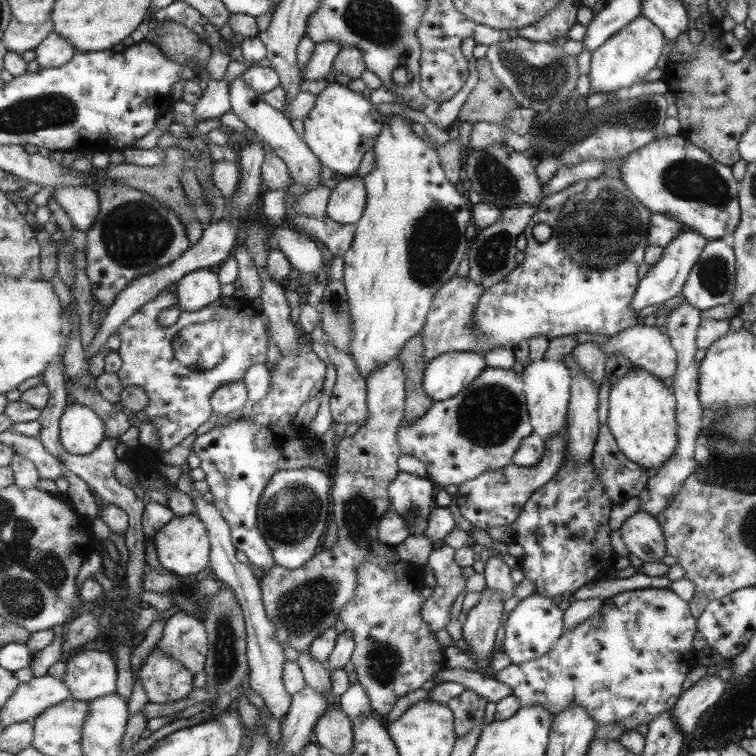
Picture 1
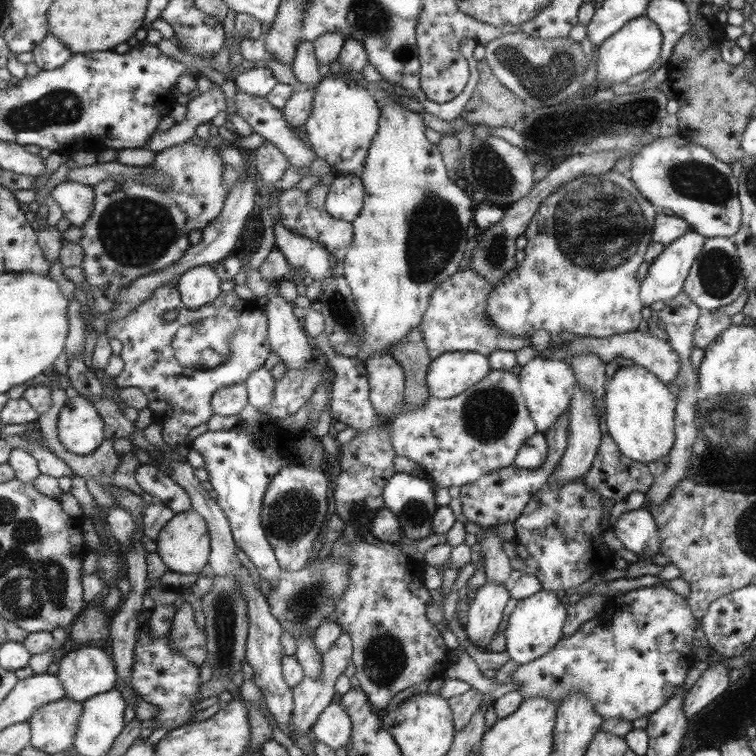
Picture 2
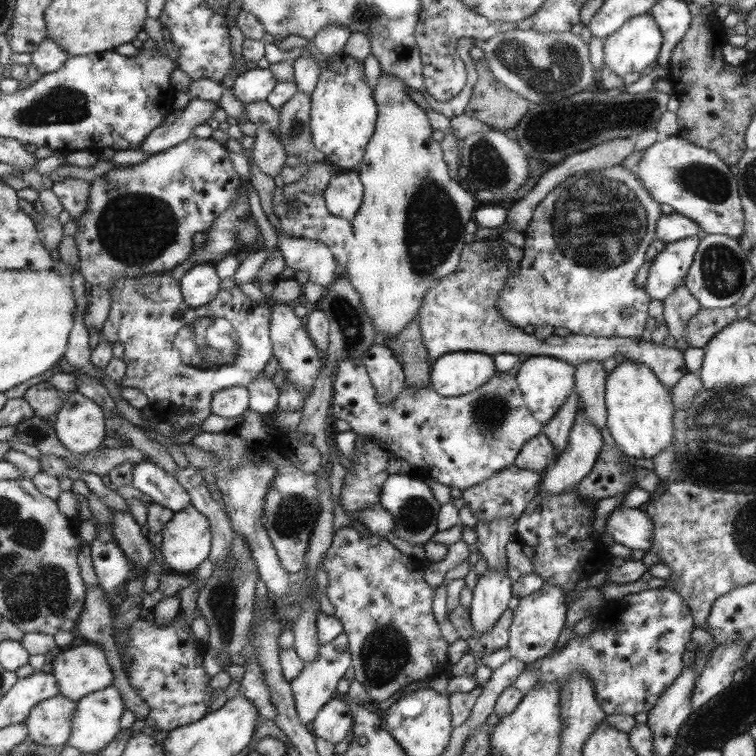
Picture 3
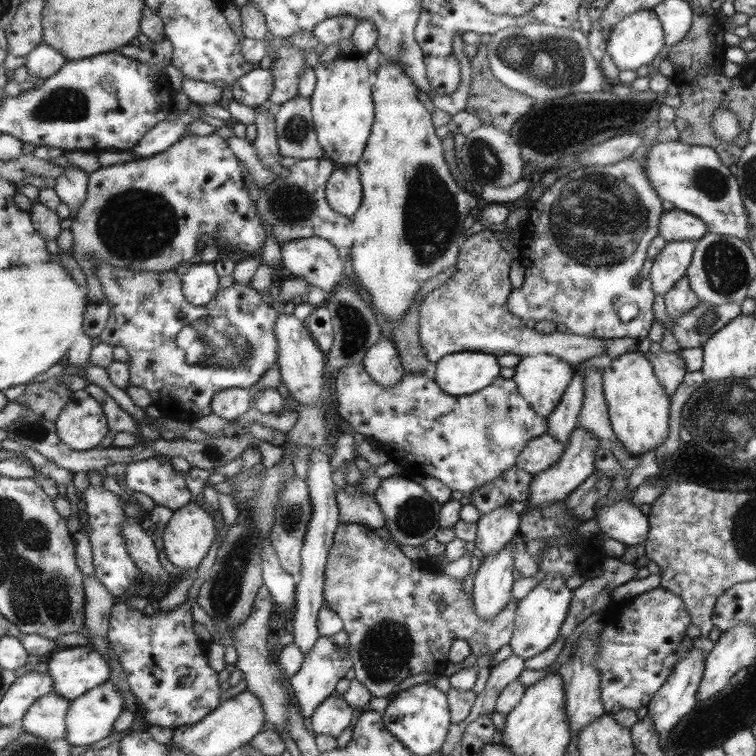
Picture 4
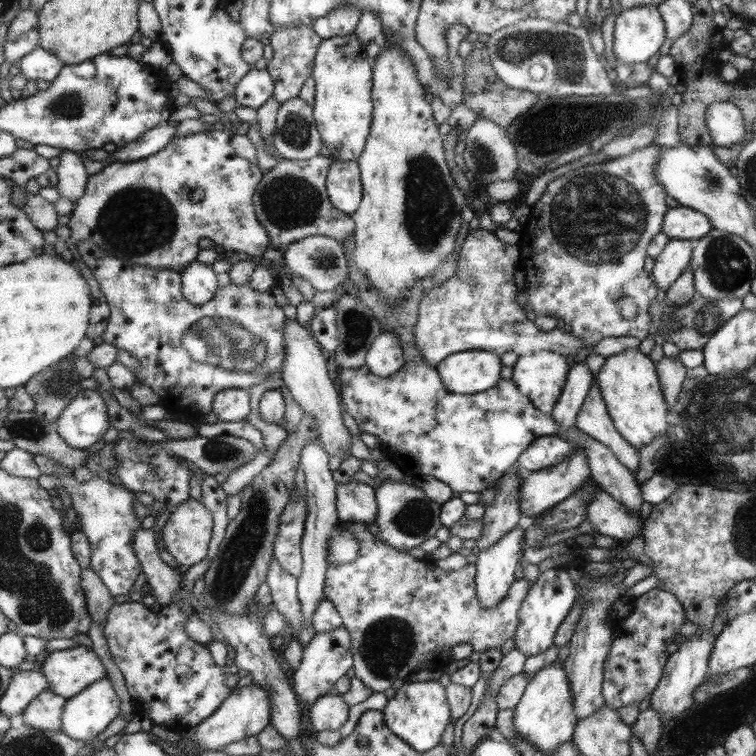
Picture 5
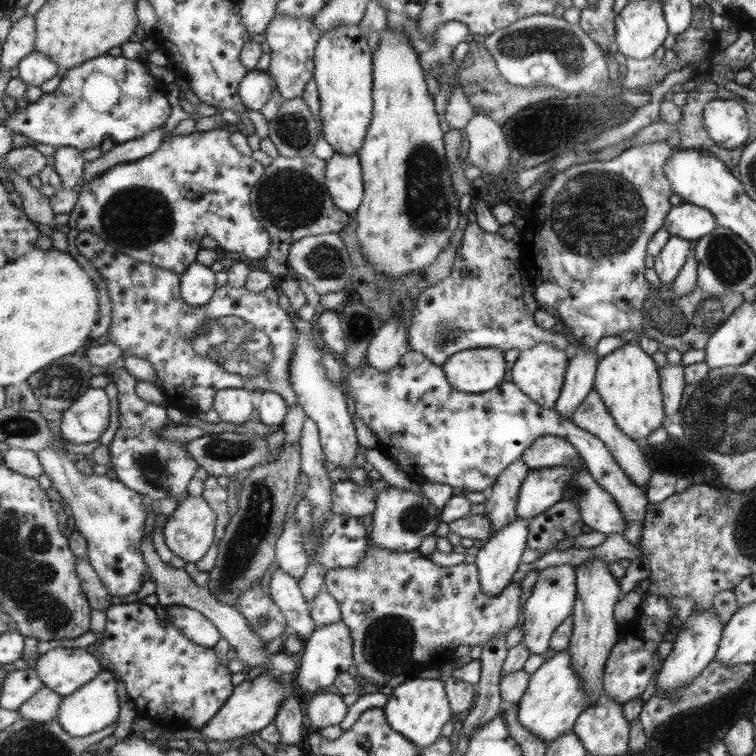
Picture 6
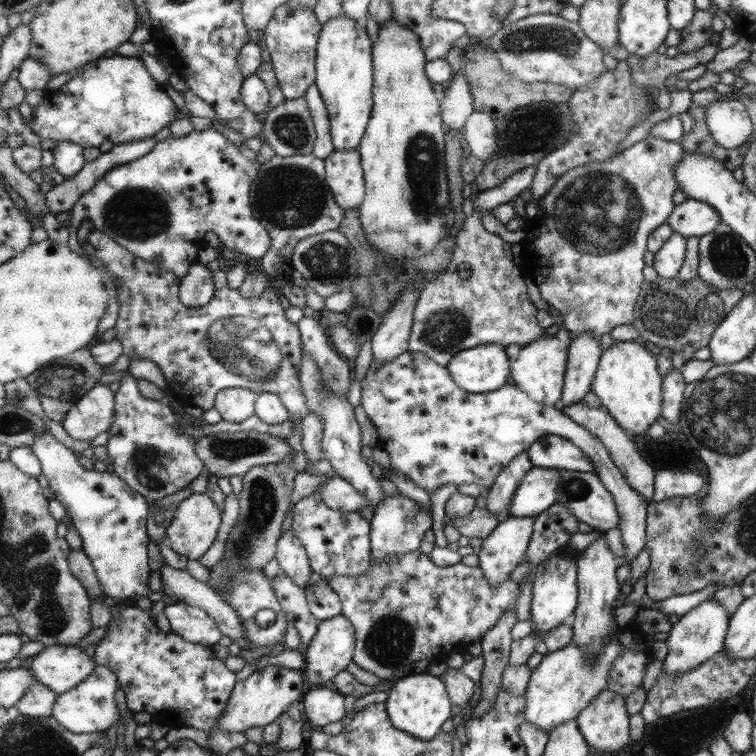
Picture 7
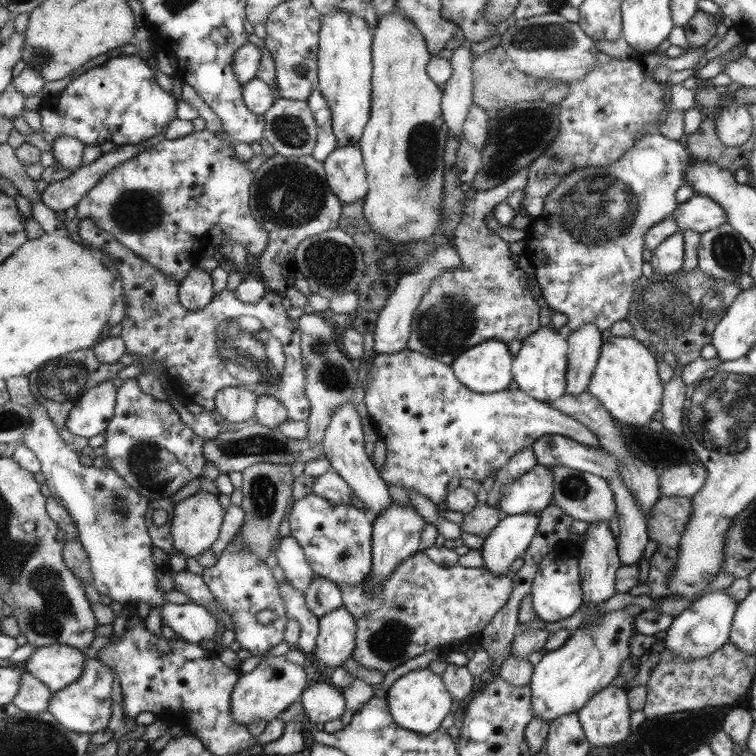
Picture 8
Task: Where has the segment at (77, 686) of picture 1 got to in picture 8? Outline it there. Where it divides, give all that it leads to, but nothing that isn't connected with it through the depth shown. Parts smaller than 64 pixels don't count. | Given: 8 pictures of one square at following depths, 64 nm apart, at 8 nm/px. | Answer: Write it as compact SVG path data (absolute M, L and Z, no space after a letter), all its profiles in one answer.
M65 644L38 647L29 656L27 672L58 693L84 675L84 654Z

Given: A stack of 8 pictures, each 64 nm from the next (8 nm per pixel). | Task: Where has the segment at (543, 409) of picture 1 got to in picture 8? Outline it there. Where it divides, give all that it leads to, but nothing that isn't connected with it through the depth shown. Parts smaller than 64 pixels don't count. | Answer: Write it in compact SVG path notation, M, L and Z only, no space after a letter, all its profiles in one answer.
M552 325L541 326L535 334L524 339L522 350L514 360L514 379L518 389L547 404L564 396L567 388L569 347L567 339L562 339Z

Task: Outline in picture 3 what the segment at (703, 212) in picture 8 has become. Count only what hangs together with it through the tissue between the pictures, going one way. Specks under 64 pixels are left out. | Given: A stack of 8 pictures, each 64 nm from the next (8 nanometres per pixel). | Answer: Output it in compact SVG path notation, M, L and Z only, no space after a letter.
M666 210L659 219L656 239L668 244L684 240L688 236L701 237L703 236L702 229L688 217Z

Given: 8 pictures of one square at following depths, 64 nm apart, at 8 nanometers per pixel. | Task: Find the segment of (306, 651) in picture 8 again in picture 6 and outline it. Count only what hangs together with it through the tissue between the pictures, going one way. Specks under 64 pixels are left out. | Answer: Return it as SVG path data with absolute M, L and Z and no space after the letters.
M276 567L268 582L268 593L279 605L288 621L288 626L306 641L315 629L315 624L309 605L303 599L299 582L285 570Z

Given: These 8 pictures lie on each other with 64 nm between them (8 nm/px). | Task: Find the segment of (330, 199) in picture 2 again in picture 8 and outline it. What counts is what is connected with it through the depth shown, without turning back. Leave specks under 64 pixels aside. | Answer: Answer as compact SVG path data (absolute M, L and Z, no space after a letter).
M336 147L323 163L326 165L327 183L343 204L356 203L366 198L367 167L360 147Z

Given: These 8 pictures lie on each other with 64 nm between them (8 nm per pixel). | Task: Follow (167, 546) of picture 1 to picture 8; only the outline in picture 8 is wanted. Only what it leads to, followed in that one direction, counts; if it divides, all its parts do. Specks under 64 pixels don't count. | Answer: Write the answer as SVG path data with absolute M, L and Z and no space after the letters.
M200 491L175 504L175 517L172 520L171 534L177 552L181 552L187 558L196 559L197 556L204 554L215 544L221 531L220 526L223 526L222 516L224 516L224 510L219 504L218 497Z

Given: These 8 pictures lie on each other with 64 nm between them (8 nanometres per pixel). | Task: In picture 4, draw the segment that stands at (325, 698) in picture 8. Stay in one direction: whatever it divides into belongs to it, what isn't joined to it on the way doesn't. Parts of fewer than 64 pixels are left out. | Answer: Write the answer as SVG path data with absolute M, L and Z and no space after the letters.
M330 696L314 710L310 724L316 736L330 735L338 739L342 732L355 721L355 714L357 711L352 709L344 699Z

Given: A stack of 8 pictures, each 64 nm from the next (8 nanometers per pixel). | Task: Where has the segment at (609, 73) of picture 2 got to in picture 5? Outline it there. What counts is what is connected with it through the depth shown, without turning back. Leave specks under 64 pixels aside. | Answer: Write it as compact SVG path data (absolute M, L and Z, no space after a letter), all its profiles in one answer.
M637 6L618 14L612 48L617 62L648 62L666 40L662 19L657 6Z

